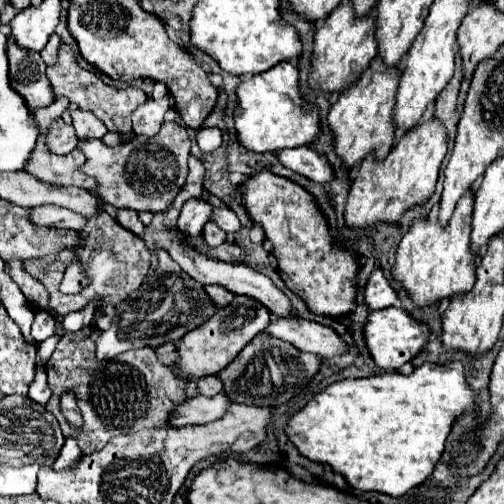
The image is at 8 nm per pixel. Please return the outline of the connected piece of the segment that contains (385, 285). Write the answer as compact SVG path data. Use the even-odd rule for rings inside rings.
M376 269L366 285L364 285L364 305L370 311L378 311L378 309L386 309L398 303L398 295L394 293L394 289L390 287L388 279L384 277L382 269Z

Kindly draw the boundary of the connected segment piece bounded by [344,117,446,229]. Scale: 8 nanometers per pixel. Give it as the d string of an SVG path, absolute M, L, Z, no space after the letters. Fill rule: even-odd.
M430 117L418 129L408 131L384 161L366 159L352 175L348 203L344 209L344 225L350 229L368 229L380 223L398 225L408 209L424 205L434 195L444 155L446 127L438 119Z

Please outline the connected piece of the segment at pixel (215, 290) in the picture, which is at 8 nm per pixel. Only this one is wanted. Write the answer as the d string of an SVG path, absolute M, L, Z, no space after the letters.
M206 285L204 287L204 291L208 293L208 297L212 299L212 303L216 305L216 307L224 307L224 305L228 305L230 301L232 301L232 293L228 293L226 289L220 289L220 285Z

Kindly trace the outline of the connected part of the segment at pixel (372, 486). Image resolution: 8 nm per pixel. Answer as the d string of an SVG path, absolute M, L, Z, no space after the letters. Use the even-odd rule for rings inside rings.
M460 361L442 365L422 363L410 375L384 373L366 379L344 379L328 385L288 419L284 433L302 457L314 463L328 463L334 473L340 473L346 479L348 487L400 497L432 473L444 451L452 423L460 413L464 413L464 409L474 407L474 397L476 393L464 381L464 367Z

